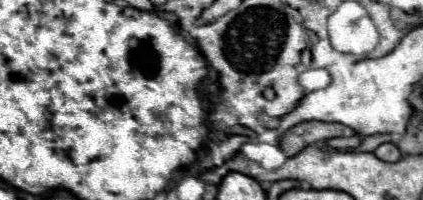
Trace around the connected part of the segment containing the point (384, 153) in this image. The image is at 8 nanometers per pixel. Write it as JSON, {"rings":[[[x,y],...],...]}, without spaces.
{"rings":[[[384,143],[384,145],[380,145],[380,147],[374,151],[374,155],[376,155],[378,159],[382,159],[382,161],[398,161],[398,159],[402,157],[400,149],[398,149],[394,143]]]}

